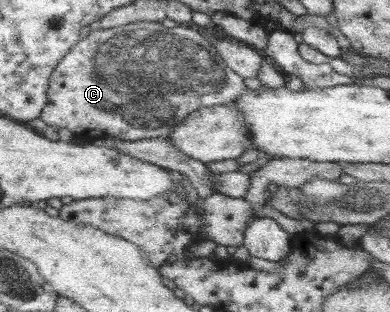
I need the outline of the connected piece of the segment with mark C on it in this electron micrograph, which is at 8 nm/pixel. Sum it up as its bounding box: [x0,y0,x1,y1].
[39,22,249,139]

